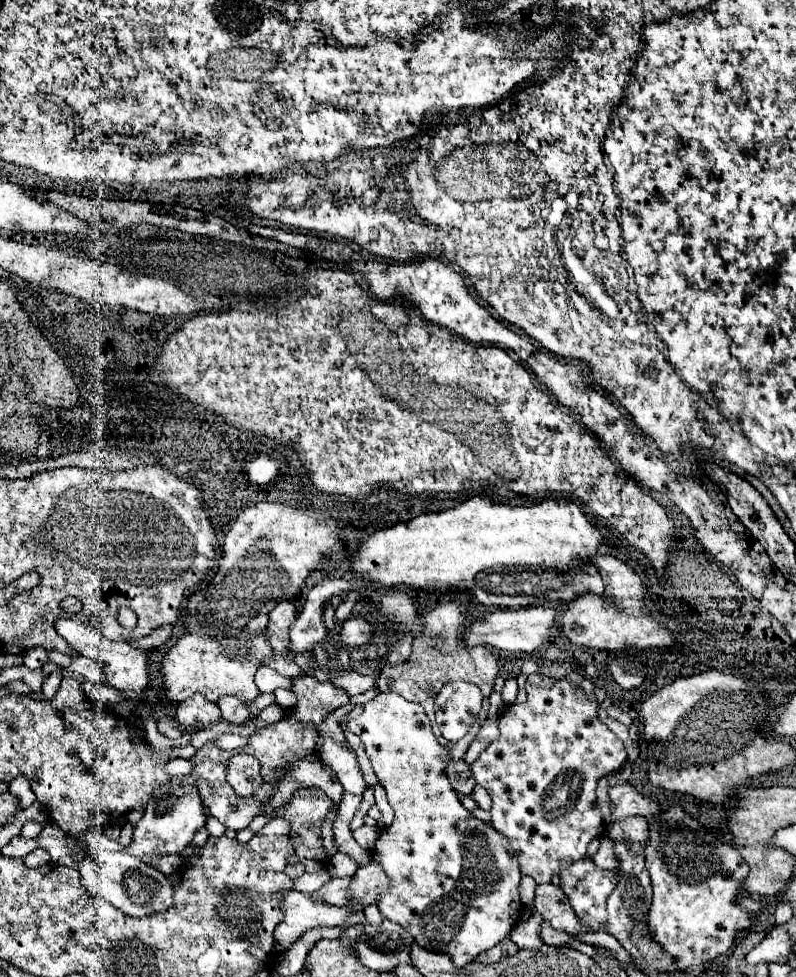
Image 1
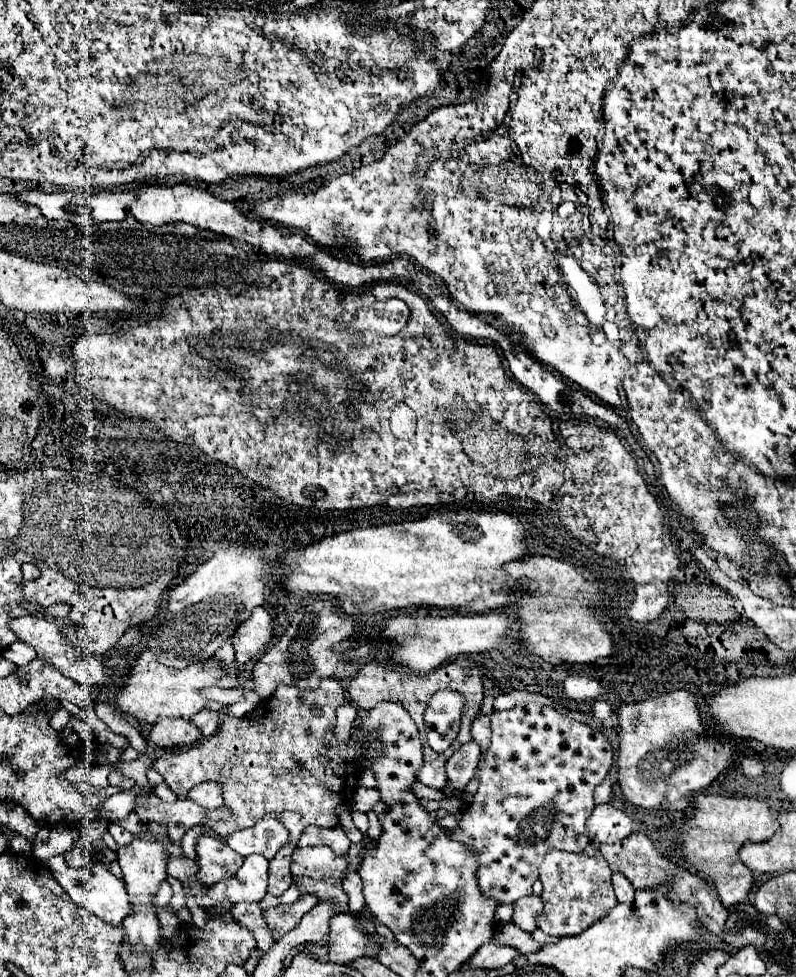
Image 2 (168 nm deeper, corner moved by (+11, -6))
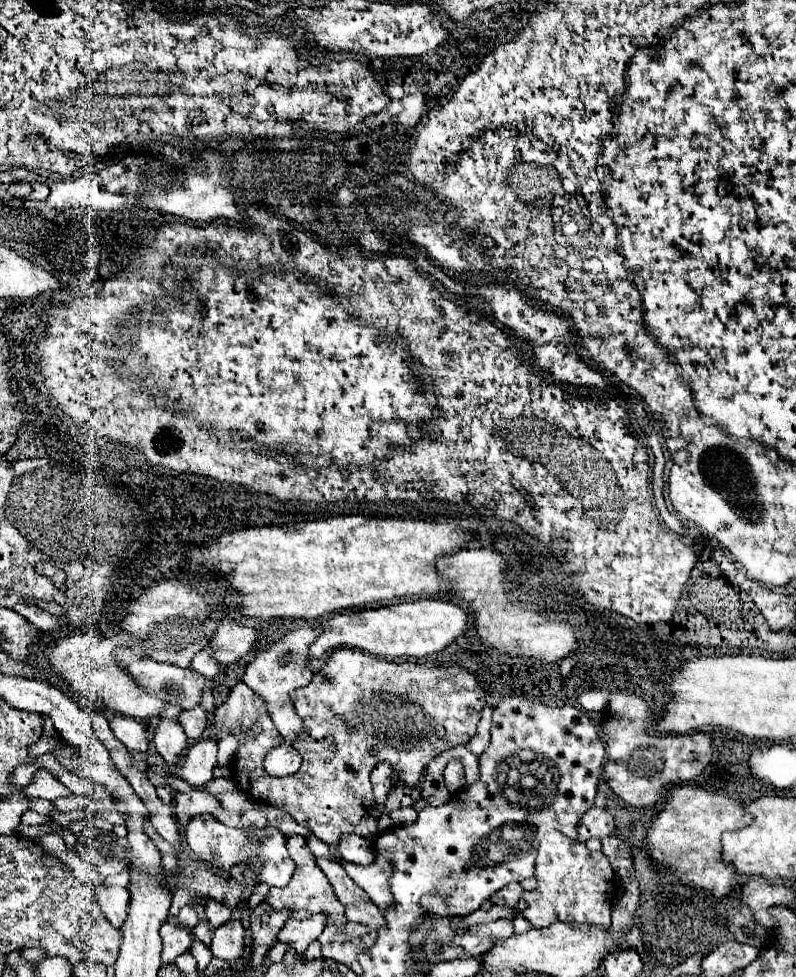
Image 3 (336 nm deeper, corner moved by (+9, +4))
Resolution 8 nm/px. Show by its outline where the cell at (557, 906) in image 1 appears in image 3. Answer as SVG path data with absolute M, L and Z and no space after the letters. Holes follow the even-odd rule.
M507 885L505 889L501 889L501 893L497 893L497 897L493 897L491 901L495 905L507 905L511 909L515 909L523 897L525 889L521 885Z

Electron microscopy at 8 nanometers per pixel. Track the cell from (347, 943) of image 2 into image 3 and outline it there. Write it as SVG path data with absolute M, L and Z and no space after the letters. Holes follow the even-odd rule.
M317 913L309 919L305 919L305 921L289 919L279 933L279 941L289 943L289 947L297 953L305 953L307 945L317 941L317 937L323 933L323 929L327 925L327 919L329 917L325 913Z

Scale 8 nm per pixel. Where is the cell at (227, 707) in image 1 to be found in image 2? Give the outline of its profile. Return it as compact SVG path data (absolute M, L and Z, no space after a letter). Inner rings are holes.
M199 711L199 715L191 717L191 723L199 727L201 737L211 737L219 729L219 719L221 719L221 713L217 711Z

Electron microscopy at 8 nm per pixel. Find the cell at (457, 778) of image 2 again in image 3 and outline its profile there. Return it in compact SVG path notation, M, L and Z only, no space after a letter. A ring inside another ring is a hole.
M451 759L445 767L445 785L449 793L457 793L465 787L465 775L463 775L463 765L459 759Z

